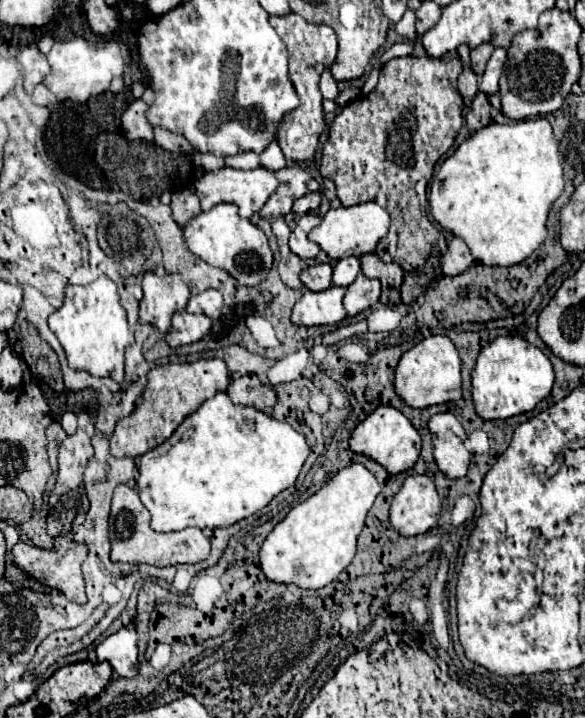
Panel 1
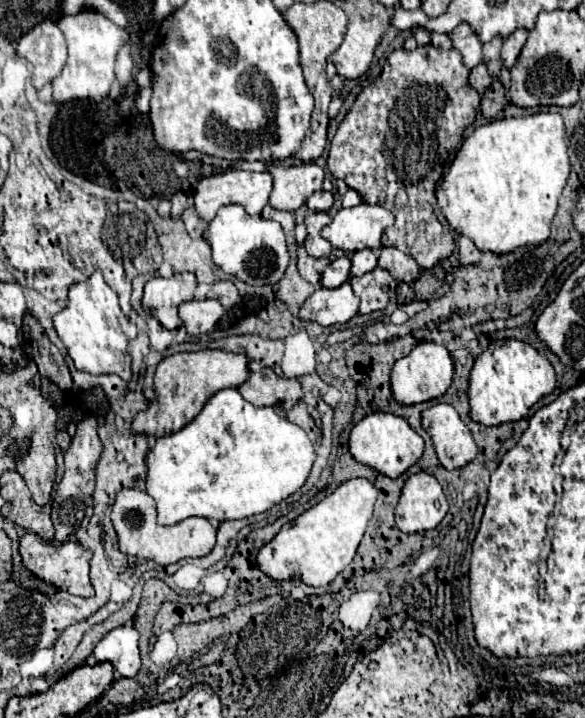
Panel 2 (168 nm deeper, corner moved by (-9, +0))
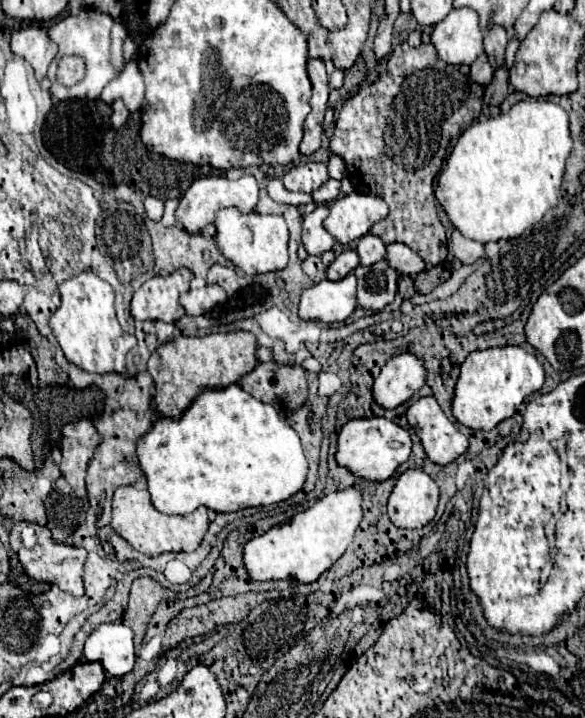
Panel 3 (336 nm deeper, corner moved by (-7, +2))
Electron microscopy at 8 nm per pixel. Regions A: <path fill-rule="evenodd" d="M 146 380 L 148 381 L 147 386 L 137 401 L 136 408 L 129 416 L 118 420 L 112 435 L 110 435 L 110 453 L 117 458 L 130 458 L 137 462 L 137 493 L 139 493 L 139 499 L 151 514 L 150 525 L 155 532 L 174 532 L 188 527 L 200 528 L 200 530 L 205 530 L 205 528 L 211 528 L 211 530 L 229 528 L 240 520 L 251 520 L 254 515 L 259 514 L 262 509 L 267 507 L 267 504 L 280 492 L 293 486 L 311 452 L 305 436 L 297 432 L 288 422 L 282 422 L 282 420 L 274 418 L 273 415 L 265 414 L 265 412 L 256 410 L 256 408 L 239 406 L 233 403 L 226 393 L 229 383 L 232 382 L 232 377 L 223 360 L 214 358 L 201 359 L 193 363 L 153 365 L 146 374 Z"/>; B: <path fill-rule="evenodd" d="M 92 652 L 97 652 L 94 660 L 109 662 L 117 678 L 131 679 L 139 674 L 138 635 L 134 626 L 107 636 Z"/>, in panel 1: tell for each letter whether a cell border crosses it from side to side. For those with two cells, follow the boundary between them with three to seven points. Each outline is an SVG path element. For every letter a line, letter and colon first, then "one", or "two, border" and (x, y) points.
A: two, border (225, 392), (218, 391), (212, 397), (203, 401), (169, 437), (149, 449), (137, 461)
B: one

